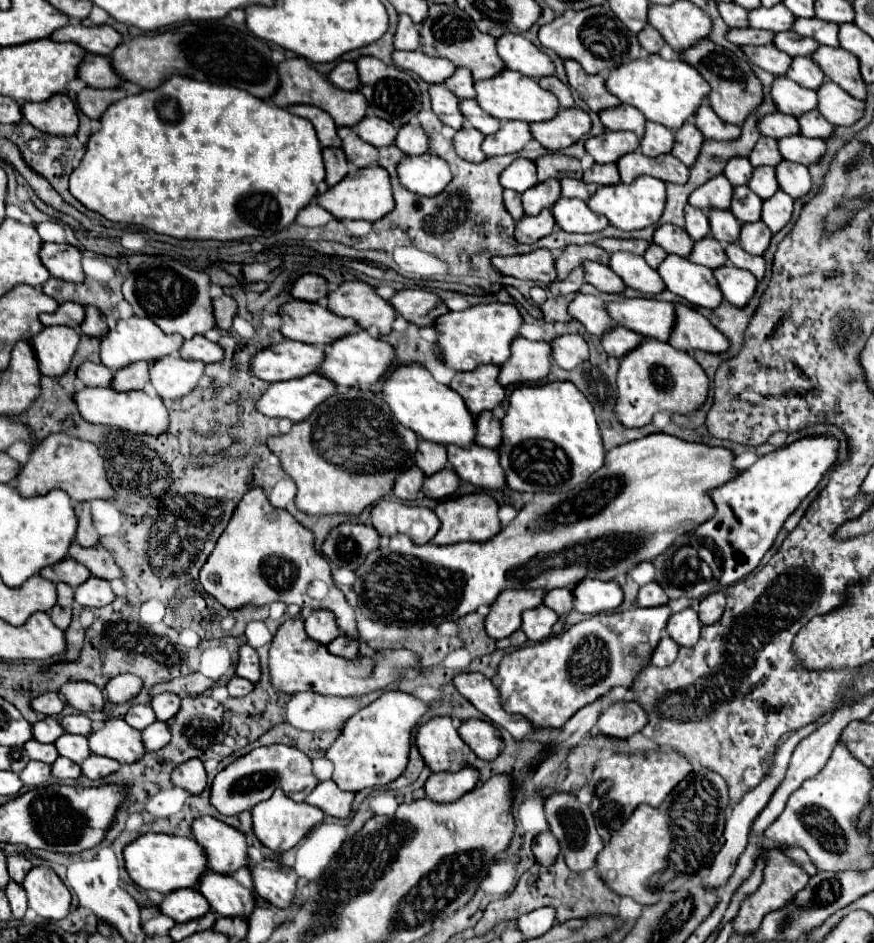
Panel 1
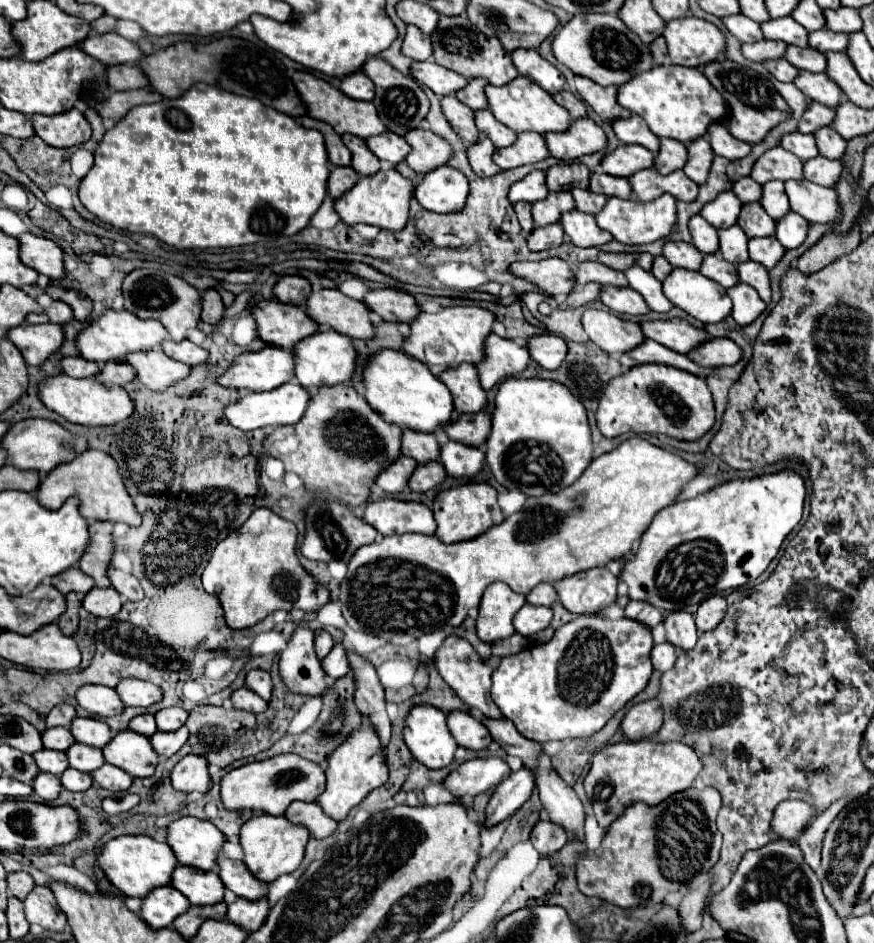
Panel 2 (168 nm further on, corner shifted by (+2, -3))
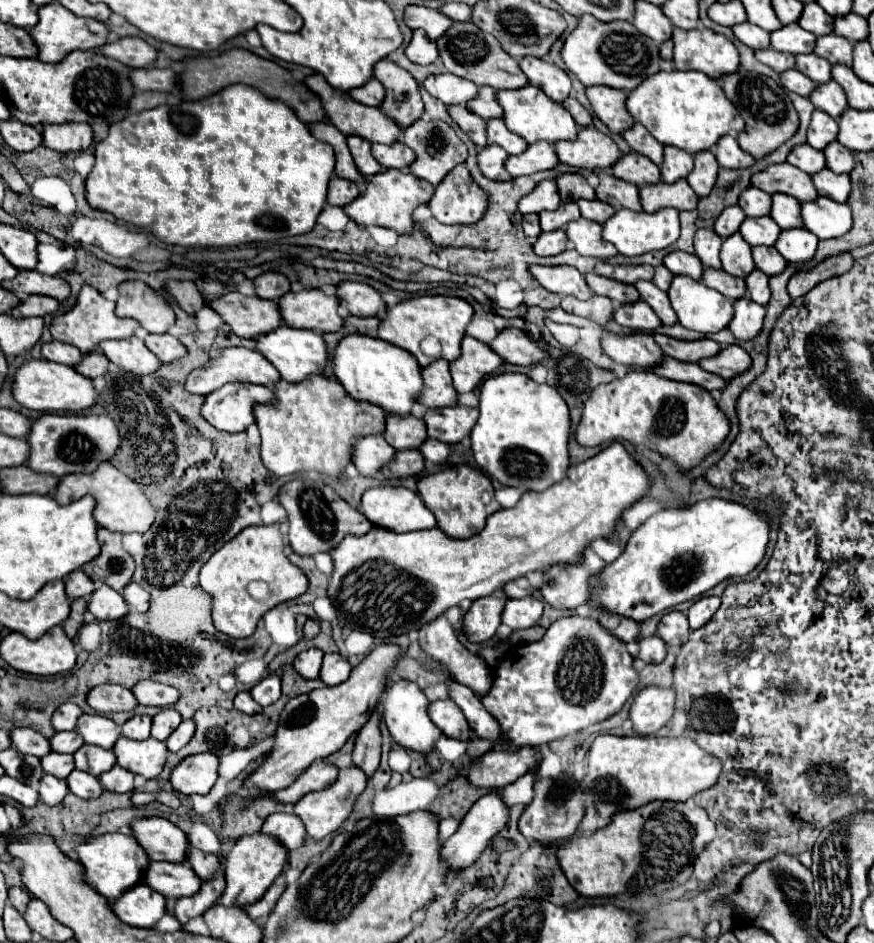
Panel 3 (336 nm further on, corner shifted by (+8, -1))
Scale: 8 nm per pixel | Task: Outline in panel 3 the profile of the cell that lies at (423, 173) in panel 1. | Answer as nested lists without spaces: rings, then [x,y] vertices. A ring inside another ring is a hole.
[[[465,164],[451,170],[435,188],[429,210],[443,224],[473,224],[479,222],[489,206],[485,190],[477,186]]]

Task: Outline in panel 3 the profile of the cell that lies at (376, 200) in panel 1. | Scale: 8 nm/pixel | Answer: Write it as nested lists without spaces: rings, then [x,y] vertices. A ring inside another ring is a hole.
[[[387,170],[387,172],[379,172],[377,176],[373,176],[365,192],[359,198],[355,198],[355,202],[347,204],[343,210],[359,226],[385,226],[385,228],[395,230],[397,234],[411,234],[413,224],[415,224],[413,210],[419,204],[429,204],[433,190],[435,188],[429,182],[419,180],[413,174],[403,174],[401,170]]]

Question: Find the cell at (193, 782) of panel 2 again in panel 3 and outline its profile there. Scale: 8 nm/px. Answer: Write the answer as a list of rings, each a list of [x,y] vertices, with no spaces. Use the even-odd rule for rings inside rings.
[[[195,754],[185,758],[171,774],[171,784],[181,794],[209,794],[219,776],[217,754]]]

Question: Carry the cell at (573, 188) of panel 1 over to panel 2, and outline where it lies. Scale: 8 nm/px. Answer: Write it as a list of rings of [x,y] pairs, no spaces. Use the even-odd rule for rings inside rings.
[[[571,188],[571,194],[573,194],[577,208],[581,212],[589,212],[589,214],[597,214],[607,200],[607,196],[599,196],[591,190],[581,190],[581,188]]]

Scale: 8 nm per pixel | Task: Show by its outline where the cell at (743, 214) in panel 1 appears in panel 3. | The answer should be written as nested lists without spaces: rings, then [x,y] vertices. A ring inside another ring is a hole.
[[[763,216],[763,218],[745,218],[739,232],[751,246],[773,246],[781,234],[781,228],[773,222],[773,218]]]

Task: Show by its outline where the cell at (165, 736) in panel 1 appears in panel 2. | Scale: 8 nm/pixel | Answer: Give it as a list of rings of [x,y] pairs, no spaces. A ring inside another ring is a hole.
[[[183,726],[175,732],[159,732],[157,730],[155,736],[149,736],[149,742],[155,748],[159,758],[169,758],[185,744],[187,738],[189,738],[189,730]]]

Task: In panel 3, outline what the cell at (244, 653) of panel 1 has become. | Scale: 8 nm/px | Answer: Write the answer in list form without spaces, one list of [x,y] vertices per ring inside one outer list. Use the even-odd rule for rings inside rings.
[[[269,674],[267,678],[263,678],[257,686],[253,686],[251,696],[257,704],[261,706],[271,706],[273,702],[279,700],[281,696],[281,678],[275,674]]]

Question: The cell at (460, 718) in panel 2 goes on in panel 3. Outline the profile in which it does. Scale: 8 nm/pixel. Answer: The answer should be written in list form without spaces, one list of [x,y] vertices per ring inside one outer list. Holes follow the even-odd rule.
[[[451,700],[431,702],[427,708],[427,714],[445,736],[465,740],[465,742],[469,740],[469,724],[467,724],[465,716],[461,714],[461,710],[457,706],[453,706]]]

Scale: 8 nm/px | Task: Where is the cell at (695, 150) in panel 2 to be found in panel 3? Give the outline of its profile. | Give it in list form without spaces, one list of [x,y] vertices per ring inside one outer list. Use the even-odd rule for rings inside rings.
[[[713,152],[697,154],[695,156],[695,168],[687,176],[687,182],[699,198],[705,198],[717,180],[717,172],[719,172],[719,164],[717,164]]]

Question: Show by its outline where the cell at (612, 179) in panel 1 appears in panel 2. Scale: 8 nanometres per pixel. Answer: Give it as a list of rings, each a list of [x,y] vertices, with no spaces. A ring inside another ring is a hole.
[[[591,174],[589,190],[605,196],[617,196],[617,198],[629,198],[631,186],[627,178],[611,176],[611,174]]]

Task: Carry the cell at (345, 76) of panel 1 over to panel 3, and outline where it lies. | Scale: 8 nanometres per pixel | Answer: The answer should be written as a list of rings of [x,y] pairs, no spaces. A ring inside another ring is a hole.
[[[373,78],[373,82],[367,82],[361,88],[355,88],[349,92],[353,100],[365,104],[365,106],[381,106],[383,98],[385,98],[385,86]]]

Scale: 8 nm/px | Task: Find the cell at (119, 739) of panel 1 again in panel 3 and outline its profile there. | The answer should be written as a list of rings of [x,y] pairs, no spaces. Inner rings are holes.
[[[119,738],[113,752],[117,754],[117,764],[145,778],[157,778],[167,762],[167,746],[155,738],[147,740],[129,740]]]

